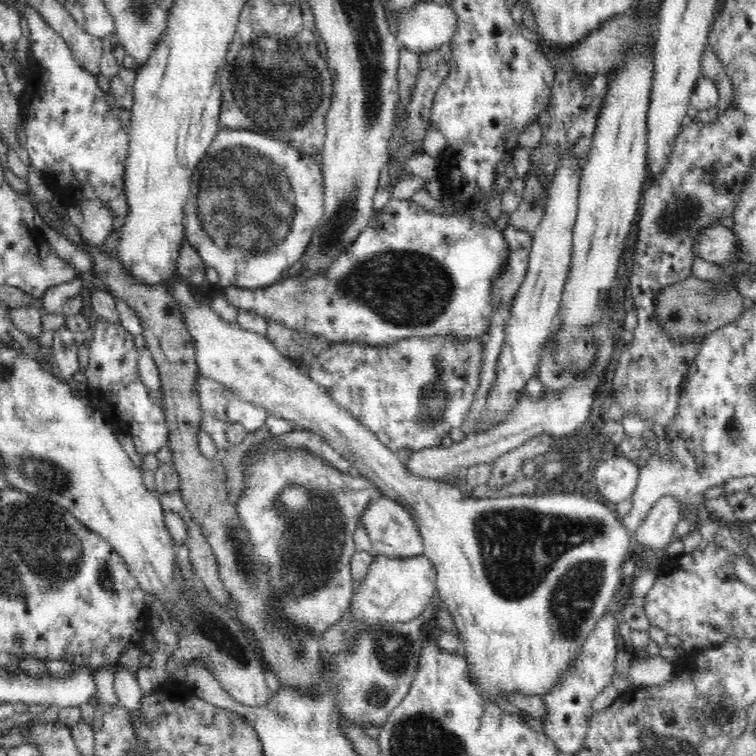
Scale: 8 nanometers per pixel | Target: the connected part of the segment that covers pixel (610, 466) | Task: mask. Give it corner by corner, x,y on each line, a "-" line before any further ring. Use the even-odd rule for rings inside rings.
609,452
593,469
598,494
614,505
631,498
637,487
640,467
618,452

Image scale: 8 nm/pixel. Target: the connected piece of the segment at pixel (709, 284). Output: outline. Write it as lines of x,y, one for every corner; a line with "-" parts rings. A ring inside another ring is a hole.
691,275
662,289
656,296
658,321
675,342
703,340
710,332
730,324
744,309
744,298
730,283
701,280

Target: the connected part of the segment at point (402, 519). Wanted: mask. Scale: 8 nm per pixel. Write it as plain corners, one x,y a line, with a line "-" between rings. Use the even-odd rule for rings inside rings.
377,495
362,512
358,522
372,539
373,553
390,557
408,558
423,554
423,542
413,516
404,504
386,496

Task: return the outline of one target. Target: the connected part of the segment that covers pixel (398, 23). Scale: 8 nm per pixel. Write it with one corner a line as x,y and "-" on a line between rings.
418,1
408,11
404,9
393,18
393,28
395,28
394,33
399,43
407,49
415,53
433,51
453,41
452,37
457,31
457,16
449,5

